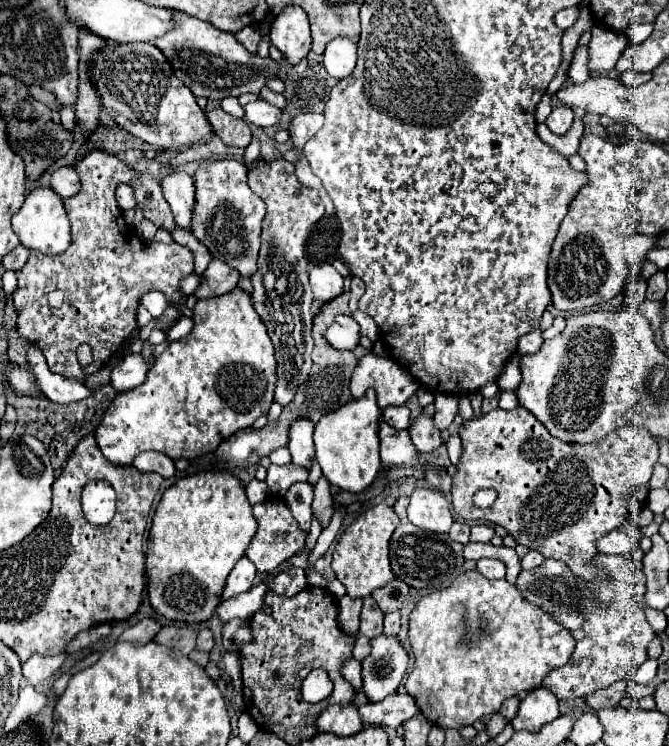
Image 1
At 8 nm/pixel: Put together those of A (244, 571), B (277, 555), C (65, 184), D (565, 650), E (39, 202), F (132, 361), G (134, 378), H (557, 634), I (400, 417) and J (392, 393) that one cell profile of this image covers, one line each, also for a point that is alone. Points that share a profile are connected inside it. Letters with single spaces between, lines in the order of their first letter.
A
B
C
D H
E
F G
I
J

